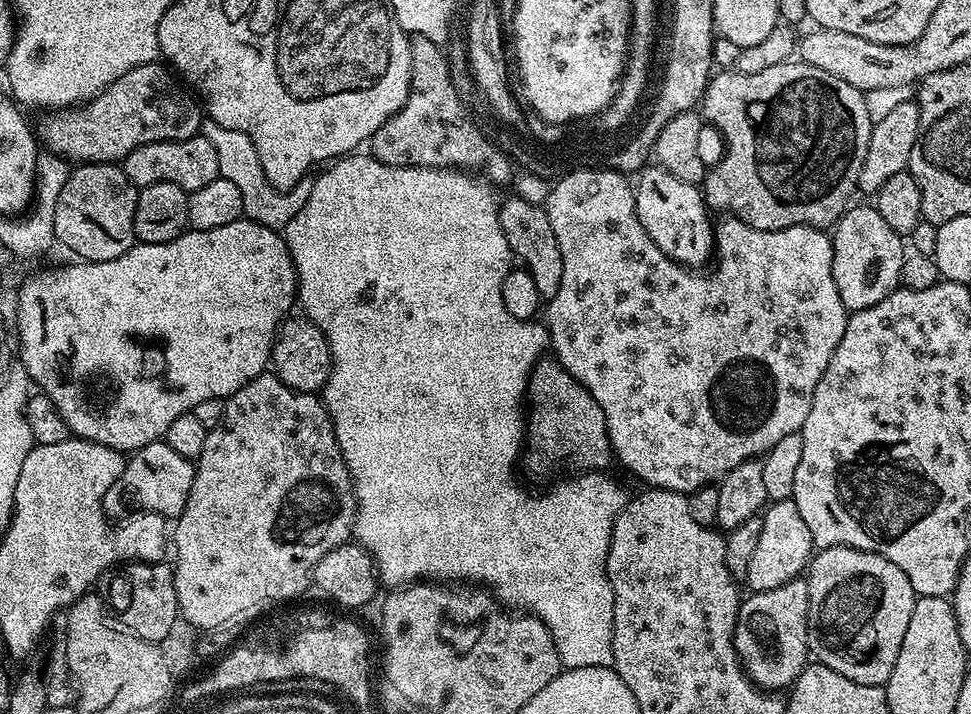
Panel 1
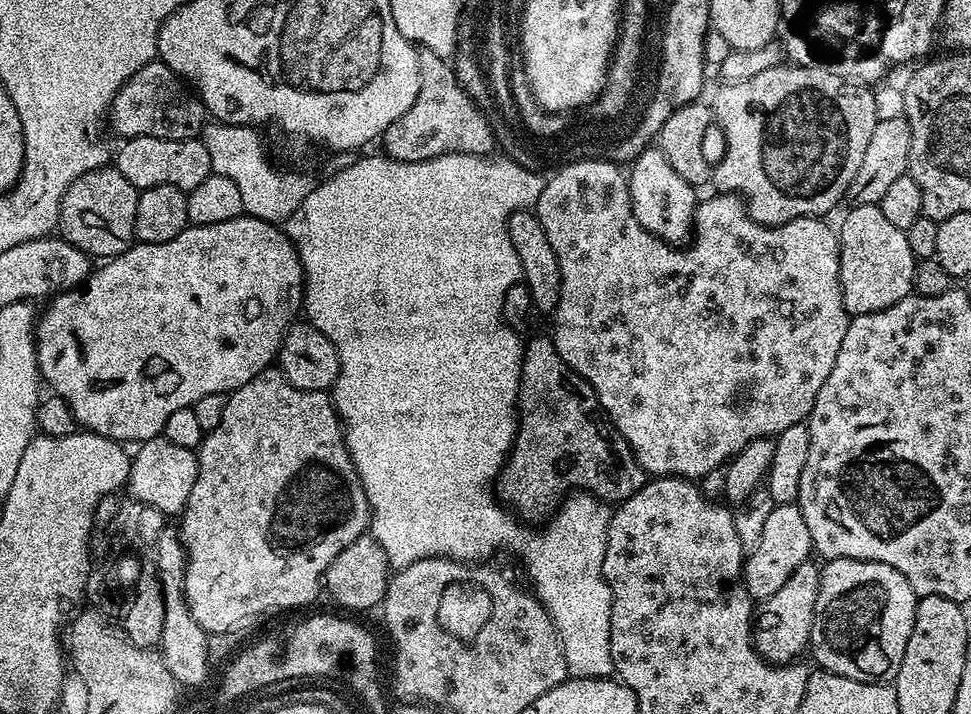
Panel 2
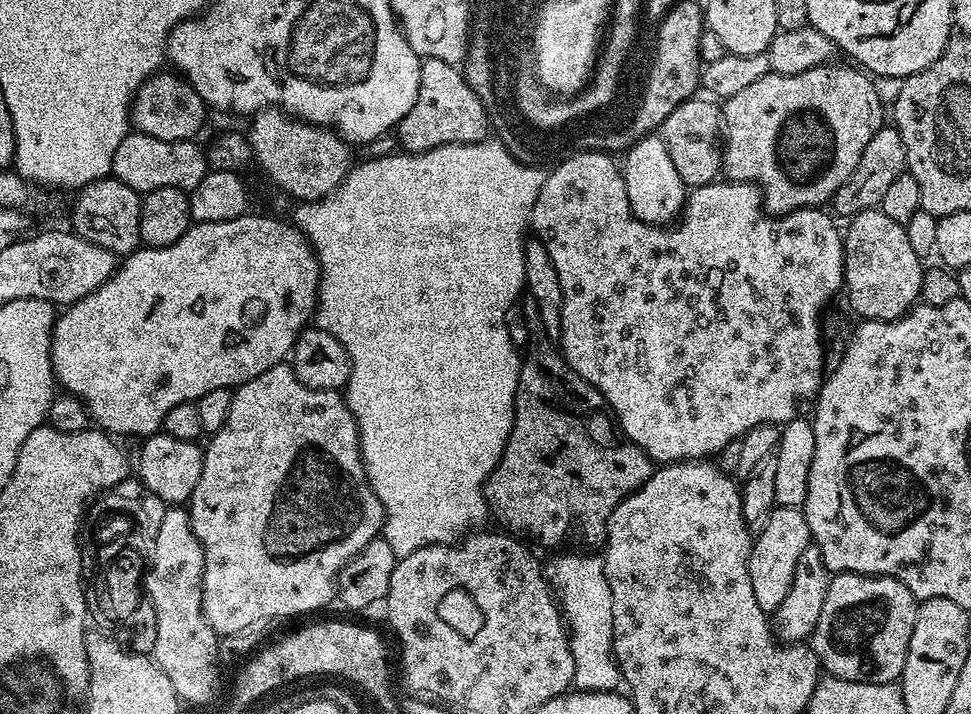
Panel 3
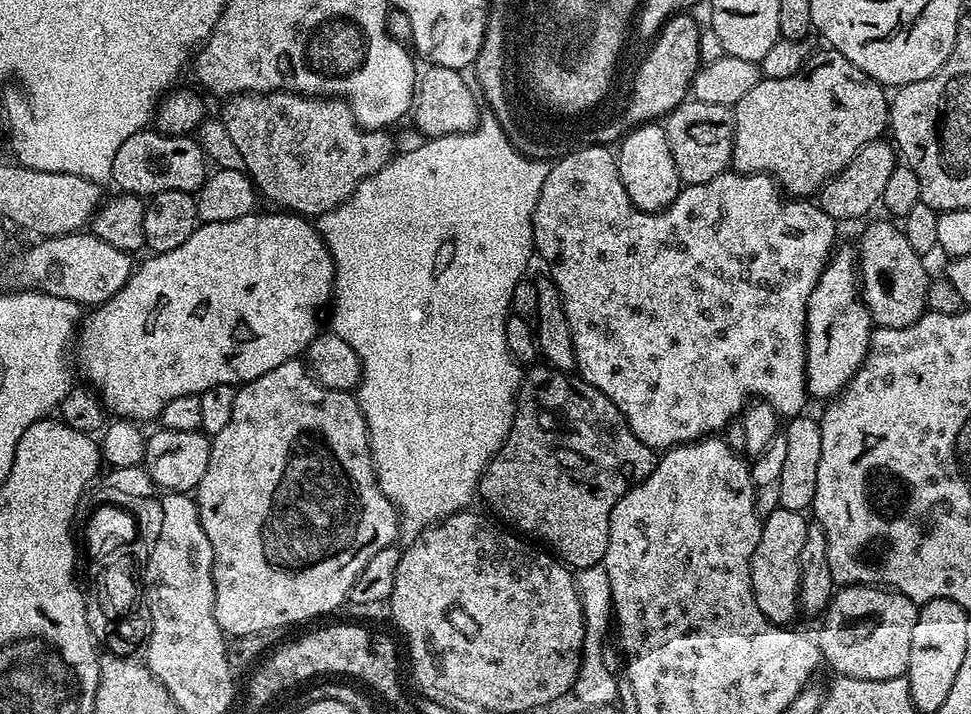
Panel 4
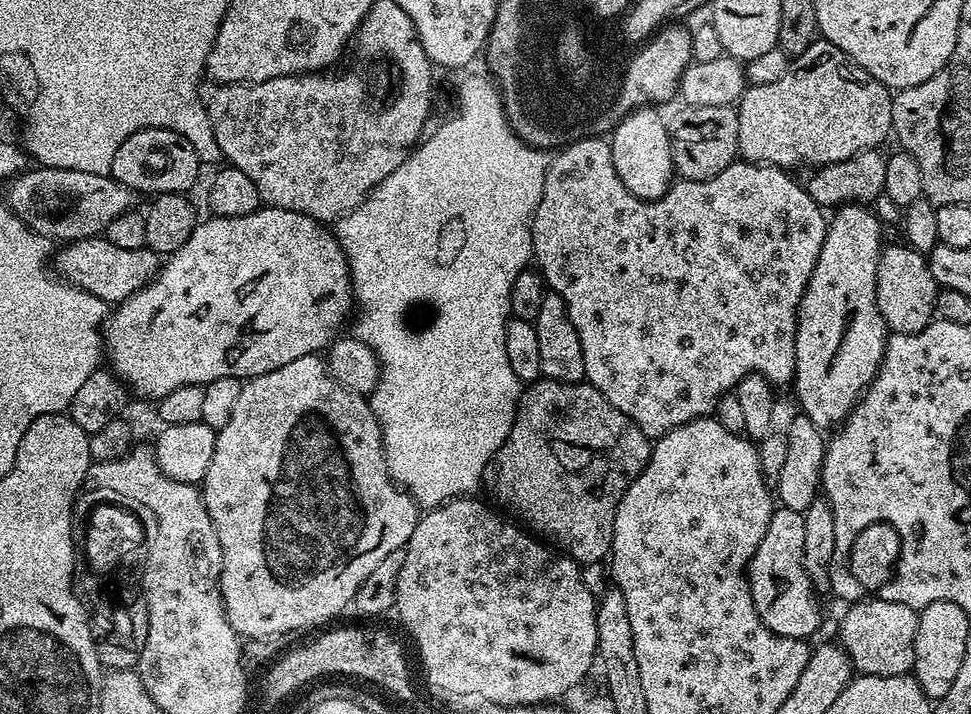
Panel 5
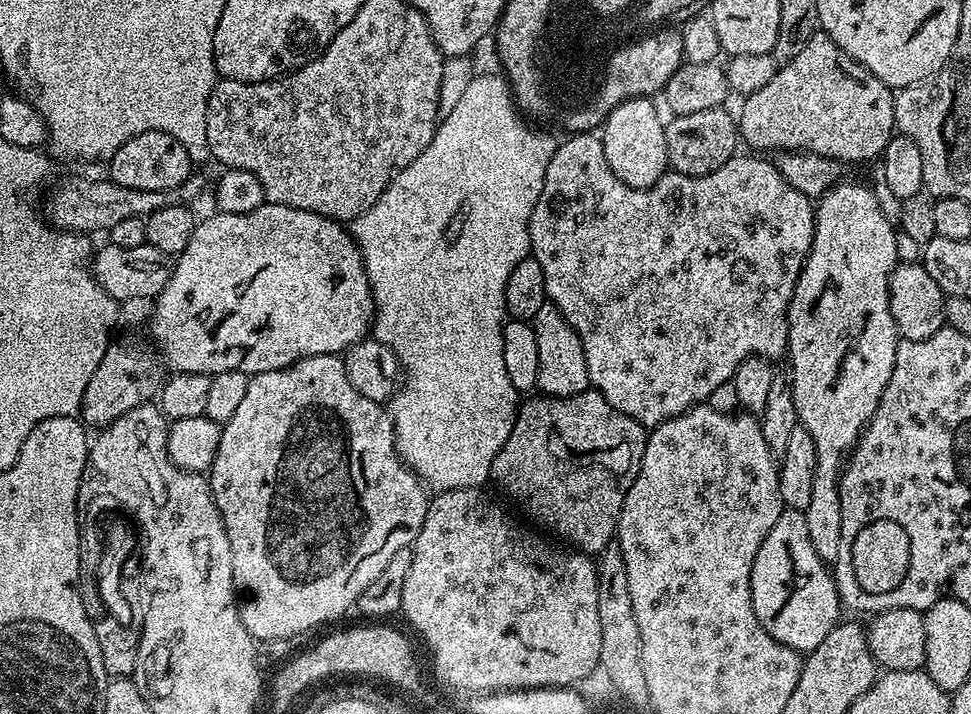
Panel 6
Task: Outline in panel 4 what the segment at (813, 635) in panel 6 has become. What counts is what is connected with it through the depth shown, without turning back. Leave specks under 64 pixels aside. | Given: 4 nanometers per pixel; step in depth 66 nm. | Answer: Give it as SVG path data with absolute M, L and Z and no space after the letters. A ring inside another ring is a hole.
M775 508L769 516L763 517L758 546L752 555L752 589L758 610L762 610L768 620L781 626L787 625L791 621L788 619L798 612L800 555L806 542L808 526L805 513Z

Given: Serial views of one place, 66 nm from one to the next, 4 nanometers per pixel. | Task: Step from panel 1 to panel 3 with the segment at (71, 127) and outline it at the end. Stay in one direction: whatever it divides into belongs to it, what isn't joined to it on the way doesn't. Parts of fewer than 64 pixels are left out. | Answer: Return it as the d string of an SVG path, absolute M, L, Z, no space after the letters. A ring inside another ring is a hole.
M161 70L149 76L148 81L136 91L136 97L132 100L130 124L135 131L162 138L166 142L195 141L196 135L203 130L204 119L208 115L210 109L198 94L198 90L194 90L194 86L190 86L175 71Z

